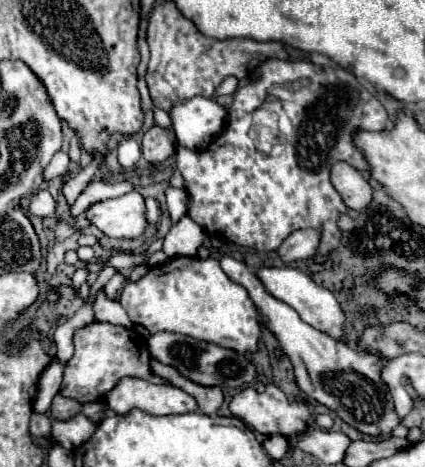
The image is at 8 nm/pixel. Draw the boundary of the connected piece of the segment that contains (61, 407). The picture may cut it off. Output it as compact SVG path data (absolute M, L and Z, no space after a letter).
M57 394L53 398L53 404L51 404L51 416L53 420L71 420L75 414L81 412L81 404L77 400L71 400L71 398L65 398L61 394Z

